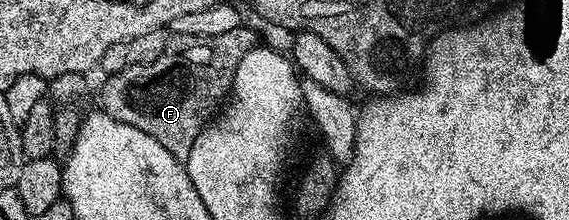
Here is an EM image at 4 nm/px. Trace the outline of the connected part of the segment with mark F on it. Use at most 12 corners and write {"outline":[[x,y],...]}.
{"outline":[[249,24],[108,75],[100,109],[191,144],[258,42]]}

